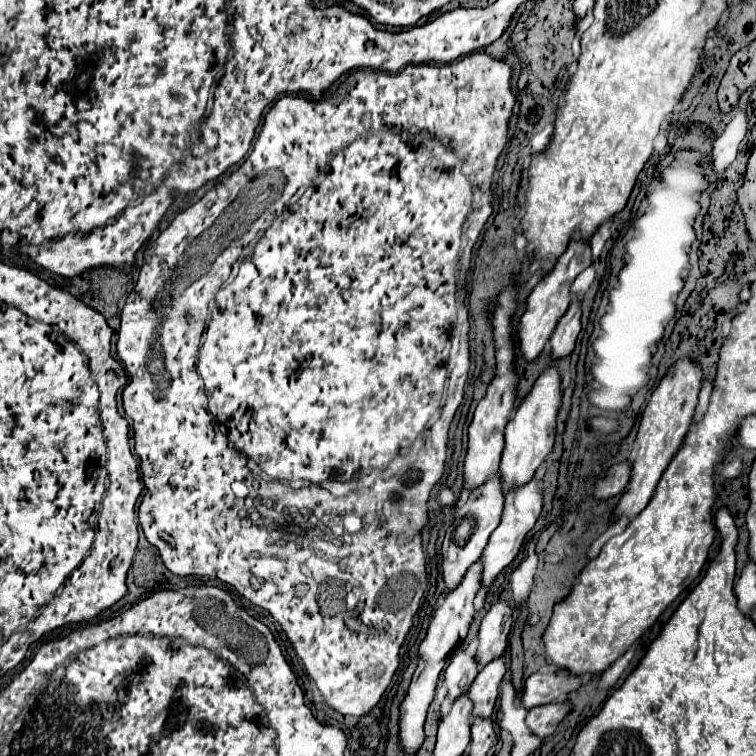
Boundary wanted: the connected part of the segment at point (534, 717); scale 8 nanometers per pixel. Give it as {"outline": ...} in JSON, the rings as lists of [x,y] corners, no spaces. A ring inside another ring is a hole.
{"outline":[[[565,702],[537,706],[537,708],[527,712],[525,724],[529,726],[529,730],[535,736],[547,738],[547,736],[551,736],[555,732],[557,724],[567,716],[567,712],[569,712],[569,704],[565,704]]]}

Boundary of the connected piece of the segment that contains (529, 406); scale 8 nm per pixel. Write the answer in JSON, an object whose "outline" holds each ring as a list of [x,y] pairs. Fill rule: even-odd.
{"outline":[[[549,366],[543,372],[543,376],[535,382],[533,390],[523,400],[523,404],[515,410],[513,418],[509,420],[505,428],[505,448],[503,448],[501,464],[499,464],[499,478],[503,484],[503,492],[507,492],[509,488],[515,488],[517,484],[525,484],[525,480],[531,480],[535,470],[551,452],[553,440],[555,440],[555,418],[557,418],[559,402],[561,402],[559,388],[561,388],[561,376],[553,366]]]}

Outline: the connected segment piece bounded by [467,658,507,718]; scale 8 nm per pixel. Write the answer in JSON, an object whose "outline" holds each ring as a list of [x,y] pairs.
{"outline":[[[497,658],[493,662],[489,662],[473,680],[467,696],[473,702],[473,712],[471,718],[489,718],[493,708],[495,708],[495,700],[499,696],[499,684],[503,680],[505,674],[505,660]]]}

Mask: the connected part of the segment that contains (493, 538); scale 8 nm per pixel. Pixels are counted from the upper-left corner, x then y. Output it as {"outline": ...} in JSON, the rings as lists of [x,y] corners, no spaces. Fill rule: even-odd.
{"outline":[[[531,480],[529,484],[521,486],[521,488],[515,488],[515,490],[509,490],[505,494],[505,506],[503,506],[503,514],[501,514],[501,522],[499,526],[493,530],[493,534],[489,536],[489,542],[483,550],[483,556],[481,556],[481,566],[483,566],[483,572],[481,572],[481,588],[489,588],[493,584],[493,580],[497,578],[497,574],[509,566],[513,562],[513,558],[517,556],[517,552],[521,550],[521,544],[527,536],[527,532],[535,526],[539,514],[541,514],[541,504],[543,504],[543,496],[541,496],[541,484],[537,484],[535,480]]]}

